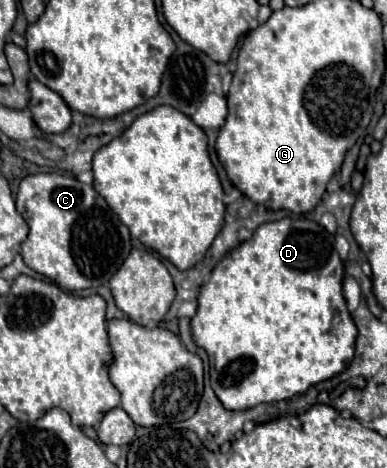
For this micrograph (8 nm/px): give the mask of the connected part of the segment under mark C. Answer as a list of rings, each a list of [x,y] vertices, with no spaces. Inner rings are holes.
[[[26,176],[16,194],[16,210],[30,226],[30,234],[22,242],[26,266],[50,278],[62,290],[74,292],[108,284],[132,250],[128,228],[92,186],[78,182],[74,176]]]

